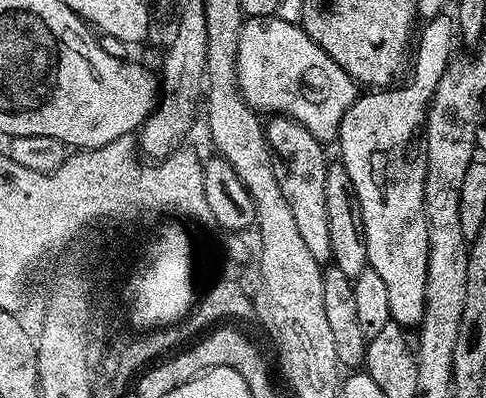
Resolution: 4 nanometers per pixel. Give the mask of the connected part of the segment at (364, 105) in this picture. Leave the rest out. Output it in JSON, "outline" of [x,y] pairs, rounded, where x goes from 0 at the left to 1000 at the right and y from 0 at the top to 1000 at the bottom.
{"outline":[[[866,161],[850,181],[850,204],[827,221],[800,221],[794,231],[759,231],[737,239],[733,256],[706,286],[706,307],[698,317],[691,359],[702,362],[700,410],[710,415],[714,437],[722,437],[722,457],[730,467],[735,505],[743,520],[743,565],[751,570],[751,616],[755,618],[757,671],[782,688],[796,719],[796,741],[805,766],[807,812],[823,814],[835,829],[850,829],[864,817],[874,776],[874,721],[879,719],[879,658],[883,656],[883,601],[879,598],[879,558],[874,555],[874,440],[879,437],[879,397],[874,394],[874,284],[883,276],[883,259],[891,254],[895,216],[903,206],[909,173],[891,161]]]}

